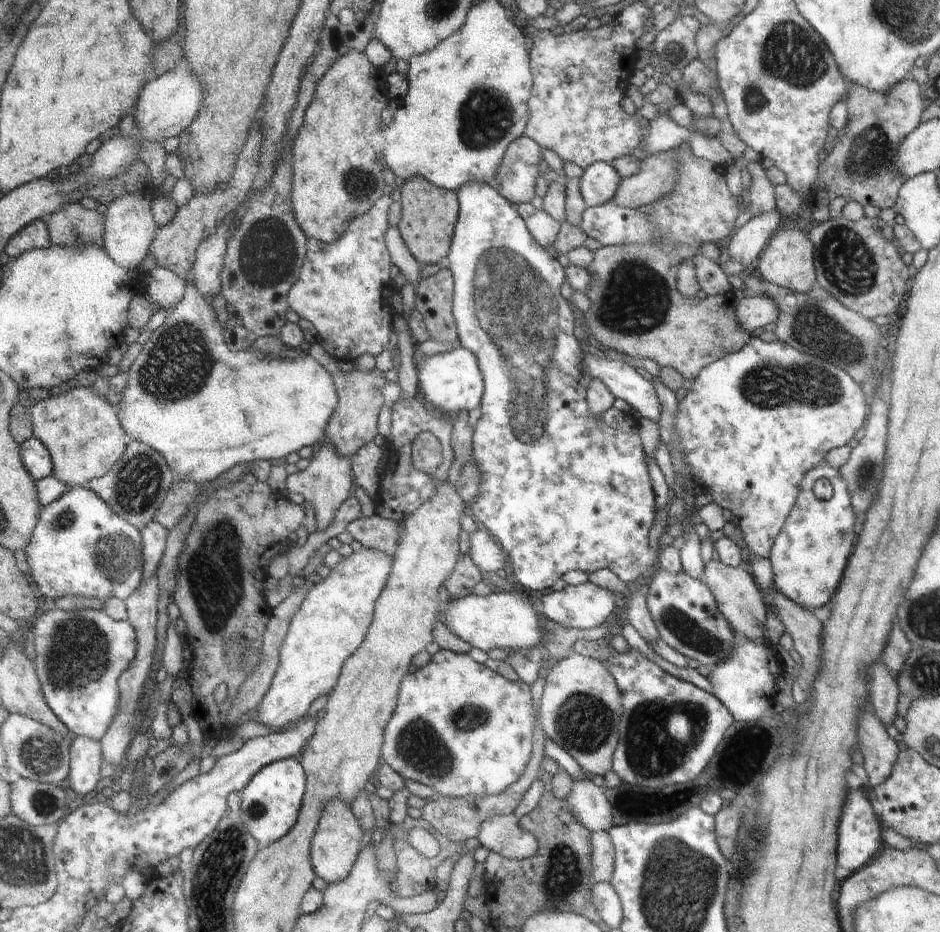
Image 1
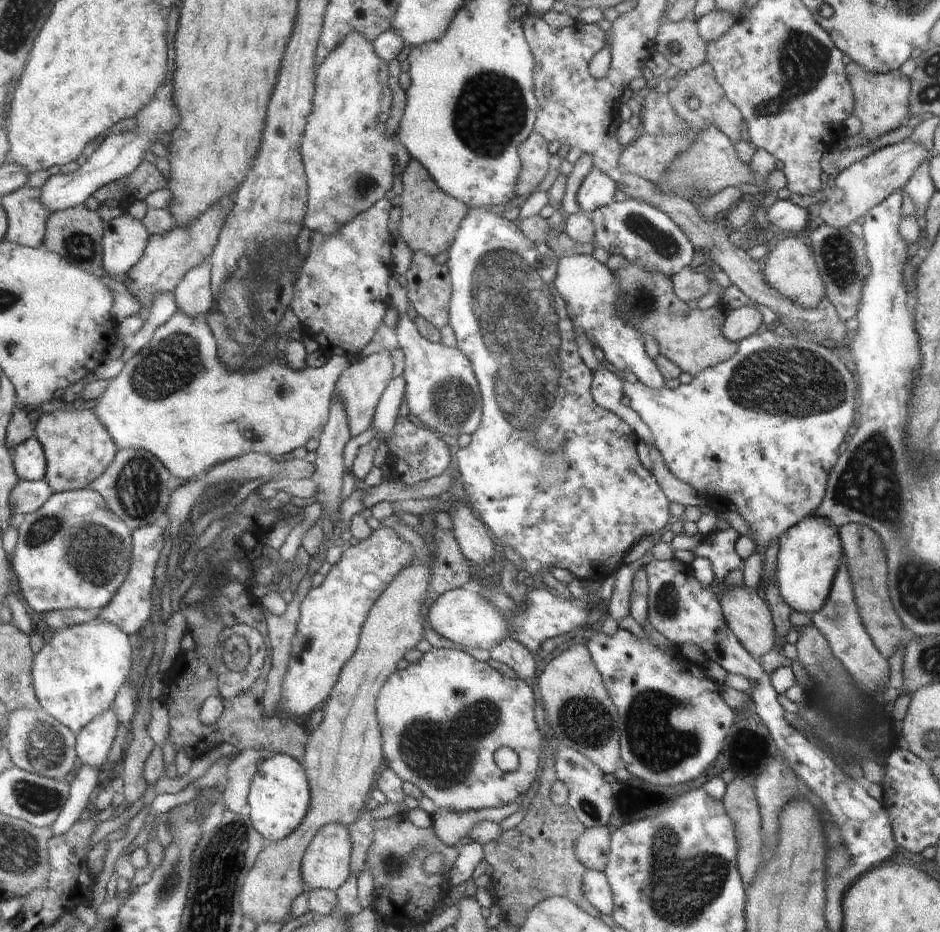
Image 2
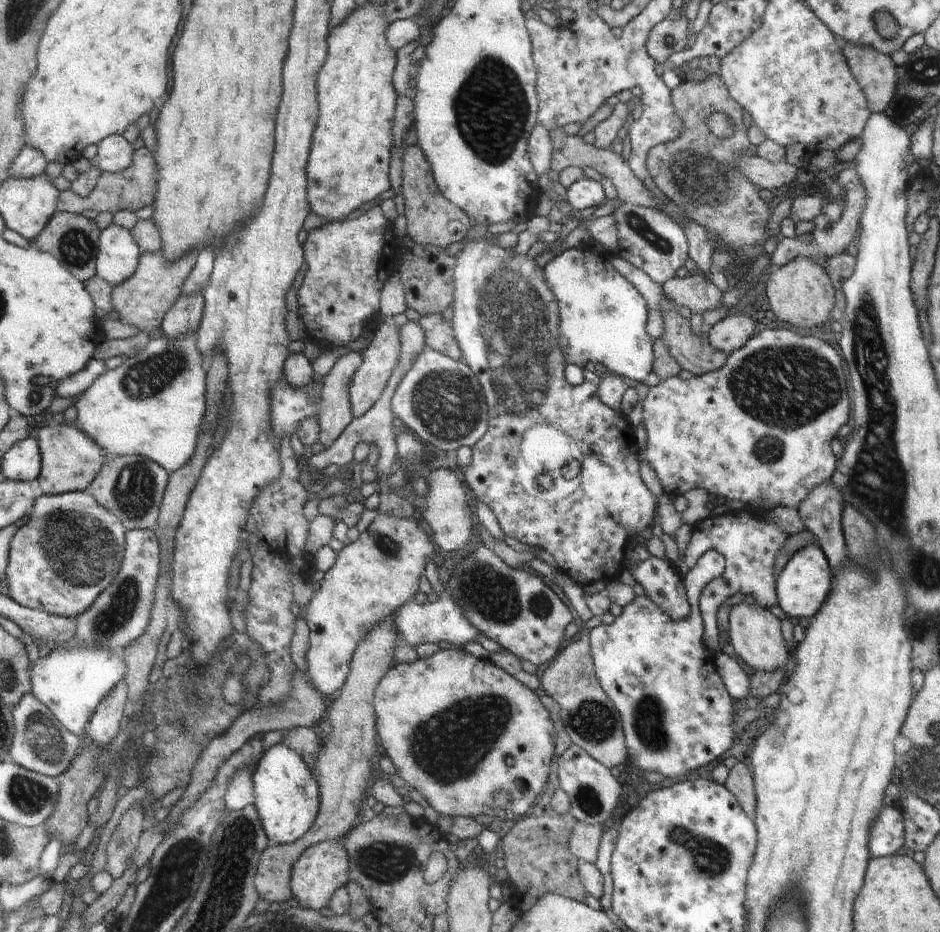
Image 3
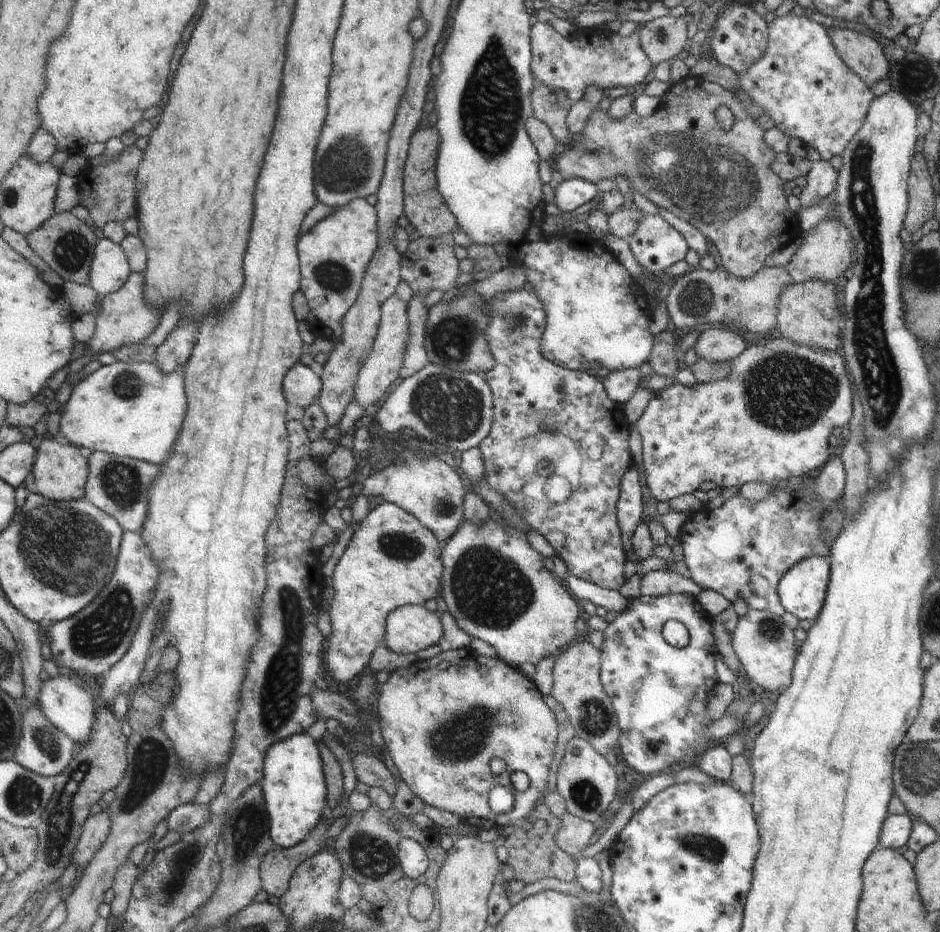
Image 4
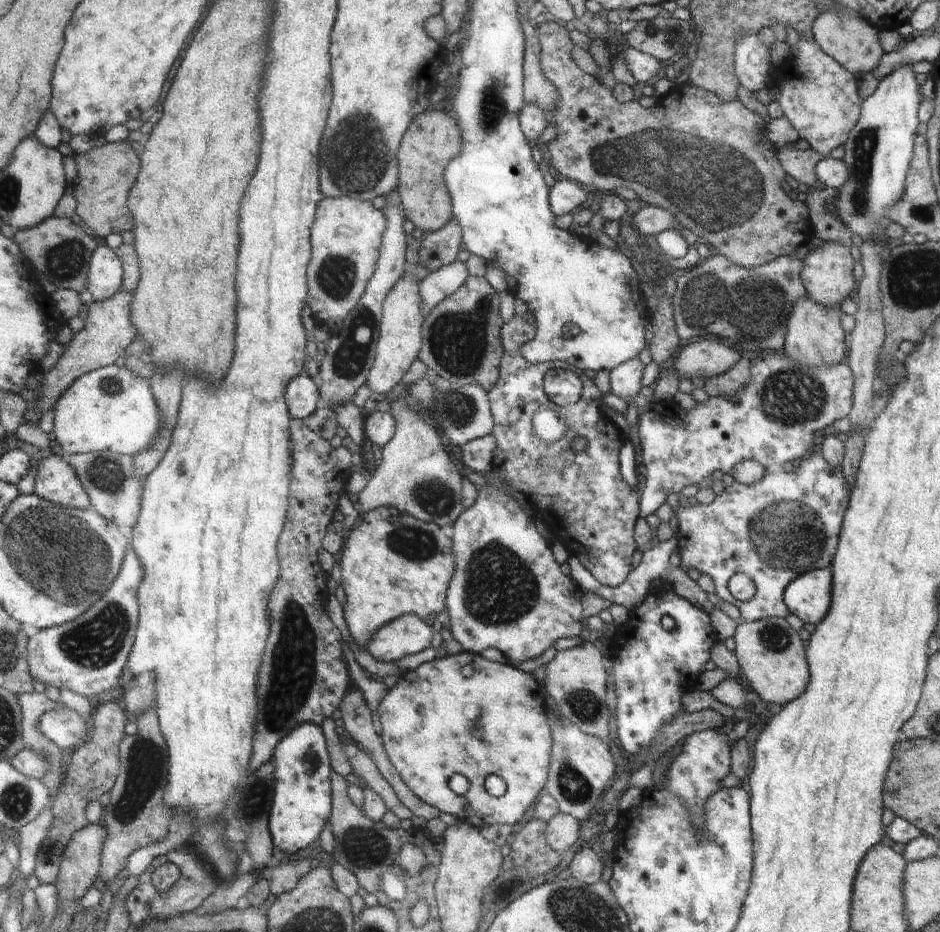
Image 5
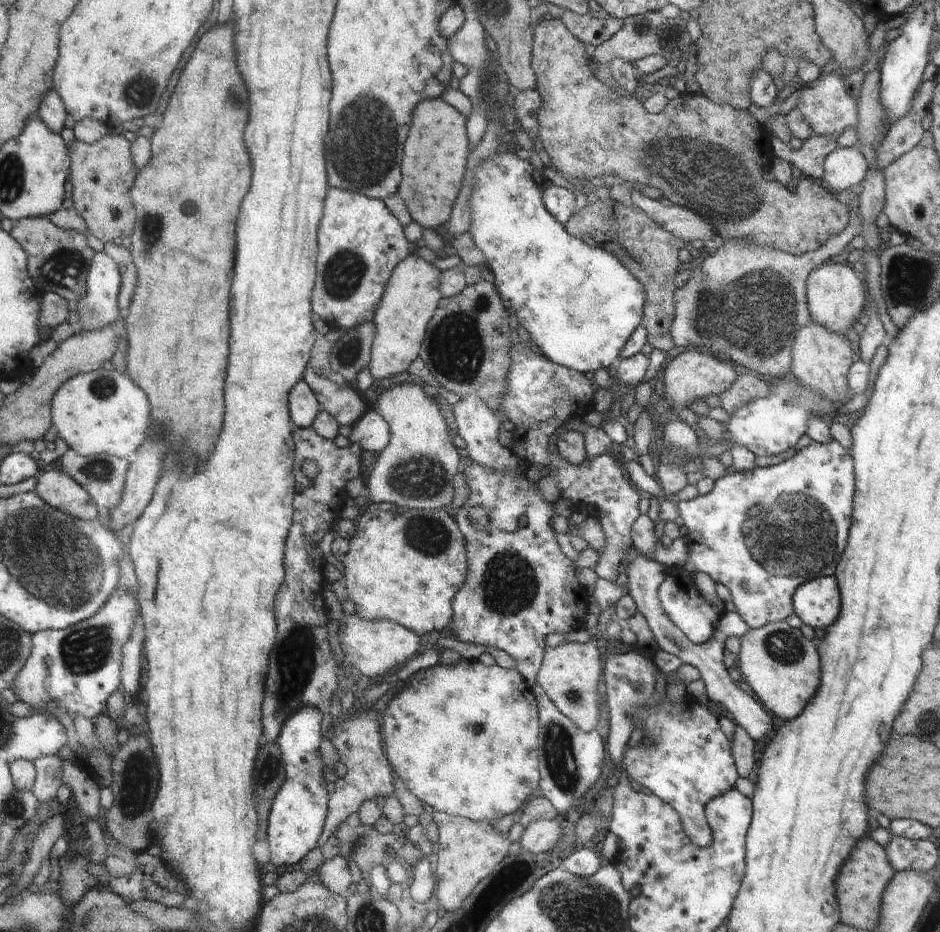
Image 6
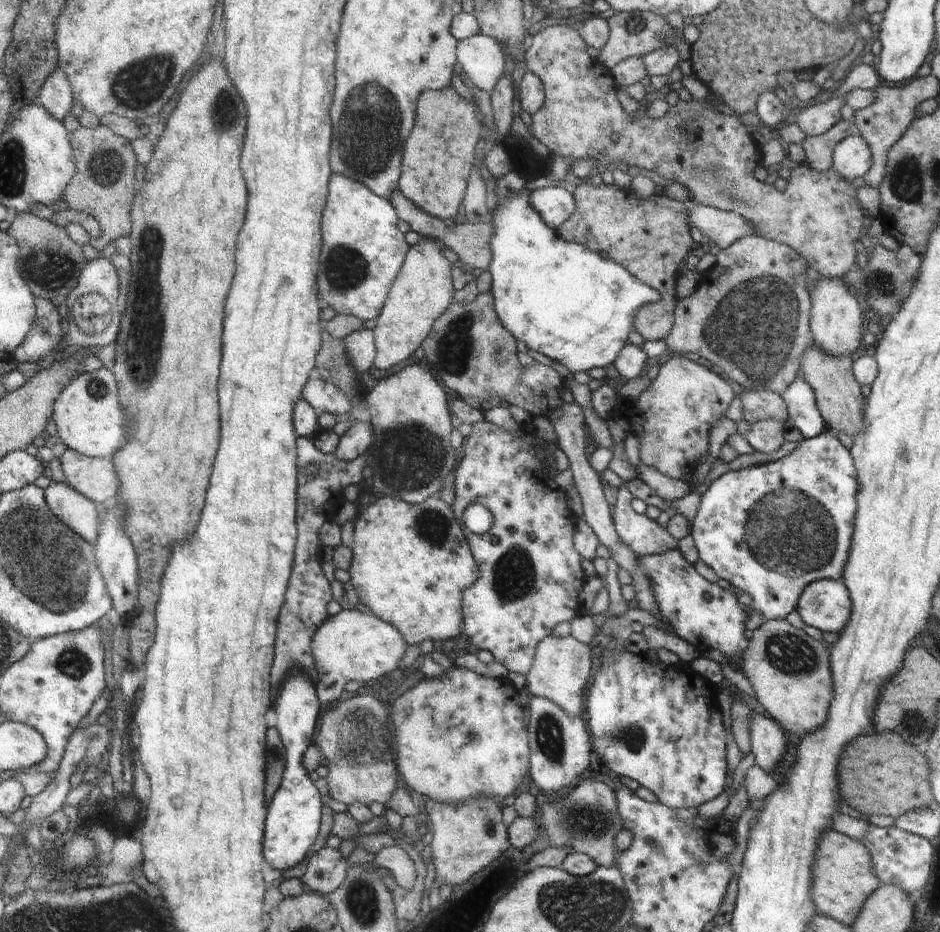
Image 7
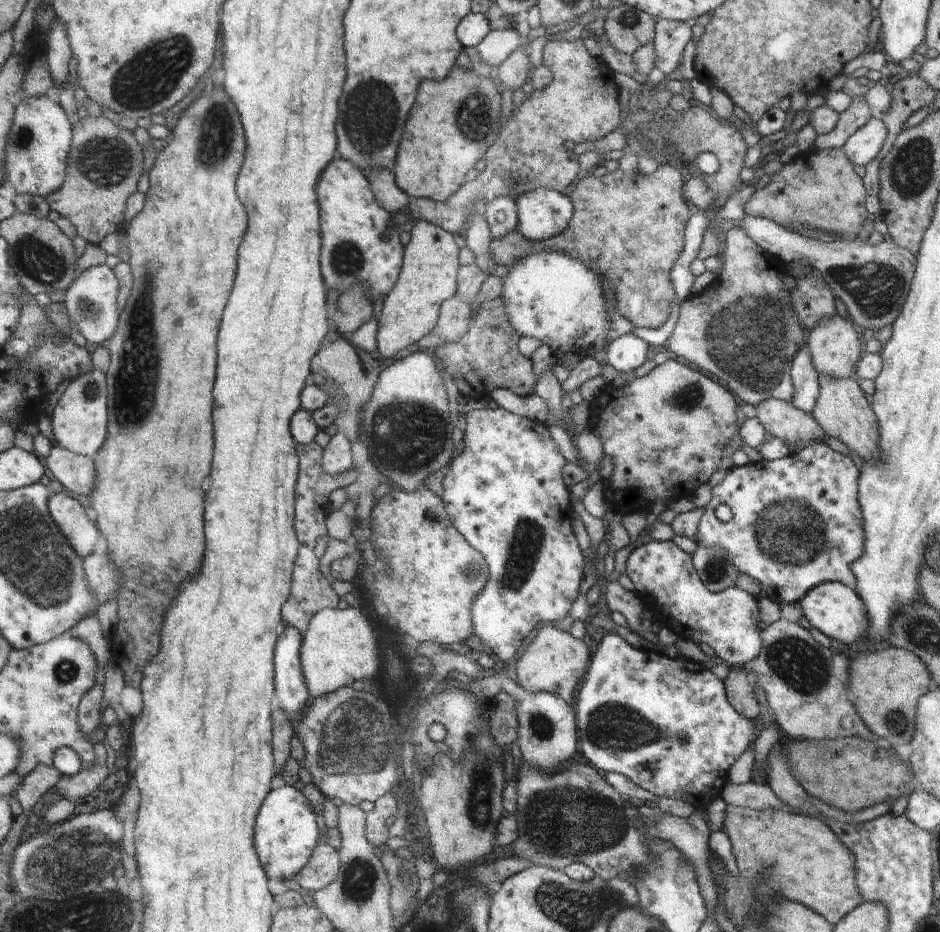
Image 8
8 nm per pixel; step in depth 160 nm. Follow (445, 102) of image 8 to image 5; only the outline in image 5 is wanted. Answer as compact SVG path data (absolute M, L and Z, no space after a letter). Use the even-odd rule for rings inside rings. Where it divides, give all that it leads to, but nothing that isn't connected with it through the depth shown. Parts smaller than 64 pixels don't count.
M438 110L425 111L414 119L412 130L404 138L404 150L398 153L398 194L405 219L426 234L443 229L454 217L454 207L444 182L444 168L462 148L463 138L456 121Z

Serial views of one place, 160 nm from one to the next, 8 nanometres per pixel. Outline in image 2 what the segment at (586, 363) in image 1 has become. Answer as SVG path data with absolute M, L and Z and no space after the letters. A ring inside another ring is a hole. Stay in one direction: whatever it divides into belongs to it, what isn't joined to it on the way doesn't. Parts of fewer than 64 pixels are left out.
M762 331L744 338L738 347L738 353L732 358L699 373L690 384L680 384L673 390L656 390L639 381L632 383L622 378L622 392L650 428L655 448L662 454L668 470L690 484L703 505L716 513L731 509L748 523L748 538L756 548L754 554L744 560L744 586L757 590L762 587L760 577L768 544L779 540L823 503L826 485L839 463L840 450L848 446L848 430L856 426L860 382L856 382L852 366L848 366L836 350L828 350L828 346L810 340Z

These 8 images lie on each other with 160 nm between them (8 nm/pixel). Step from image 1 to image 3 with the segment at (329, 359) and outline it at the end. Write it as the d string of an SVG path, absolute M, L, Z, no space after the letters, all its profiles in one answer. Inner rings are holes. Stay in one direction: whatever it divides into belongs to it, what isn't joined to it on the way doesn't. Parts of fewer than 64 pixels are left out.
M382 317L375 328L375 334L370 345L363 352L362 364L354 373L349 386L351 409L355 417L362 416L381 397L386 386L386 380L390 378L392 370L398 362L398 328L394 324L394 317Z

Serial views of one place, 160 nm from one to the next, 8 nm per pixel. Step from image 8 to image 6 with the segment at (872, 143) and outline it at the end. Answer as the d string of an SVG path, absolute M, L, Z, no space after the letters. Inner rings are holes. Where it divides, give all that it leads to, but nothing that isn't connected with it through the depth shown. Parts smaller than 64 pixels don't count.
M839 146L825 158L823 167L822 180L837 191L860 185L868 172L867 160L858 146Z

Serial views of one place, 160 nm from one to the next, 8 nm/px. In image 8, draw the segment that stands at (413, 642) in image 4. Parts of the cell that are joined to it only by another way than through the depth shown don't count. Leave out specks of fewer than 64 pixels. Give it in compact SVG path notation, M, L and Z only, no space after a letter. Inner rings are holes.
M349 606L346 609L322 609L312 617L311 625L302 638L302 668L312 698L330 694L338 688L352 687L355 680L372 680L372 676L376 676L380 670L380 648L374 636L374 628L370 626L370 620L360 612L360 608Z

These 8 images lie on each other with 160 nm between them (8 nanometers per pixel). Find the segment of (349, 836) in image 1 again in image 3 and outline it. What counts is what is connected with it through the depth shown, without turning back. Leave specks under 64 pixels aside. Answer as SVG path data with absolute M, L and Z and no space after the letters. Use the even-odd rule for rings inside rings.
M322 841L312 845L302 854L291 873L292 890L302 909L319 911L328 907L331 896L348 882L350 858L342 841Z

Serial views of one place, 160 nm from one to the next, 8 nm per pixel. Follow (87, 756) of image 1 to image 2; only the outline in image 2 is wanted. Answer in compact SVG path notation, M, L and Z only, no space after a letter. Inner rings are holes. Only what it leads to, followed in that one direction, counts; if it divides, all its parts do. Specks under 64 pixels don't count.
M112 708L82 730L77 736L77 751L83 765L101 769L108 766L108 754L118 738L120 723L118 712Z

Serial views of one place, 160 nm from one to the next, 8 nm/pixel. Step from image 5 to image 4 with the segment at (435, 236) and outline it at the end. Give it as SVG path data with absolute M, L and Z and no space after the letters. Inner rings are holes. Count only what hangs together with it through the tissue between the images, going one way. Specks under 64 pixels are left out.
M444 233L439 237L412 237L406 254L401 255L400 276L413 292L440 289L449 296L455 288L456 277L461 273L459 259L454 255L454 239L452 233Z

